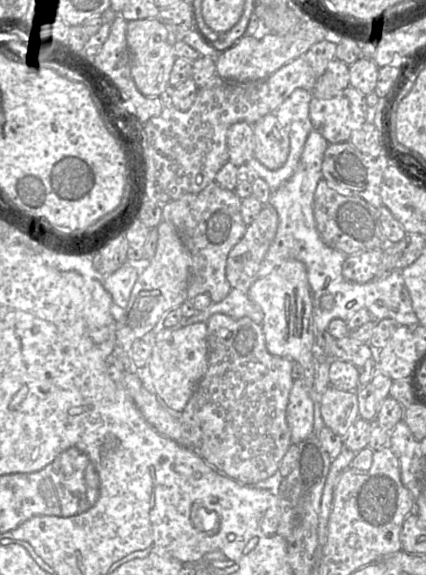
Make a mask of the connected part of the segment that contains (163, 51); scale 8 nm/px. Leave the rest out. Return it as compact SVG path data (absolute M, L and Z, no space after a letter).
M158 18L127 21L126 40L132 57L131 76L137 89L146 97L160 97L169 85L176 57L171 35Z

